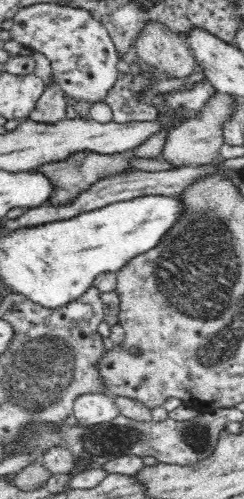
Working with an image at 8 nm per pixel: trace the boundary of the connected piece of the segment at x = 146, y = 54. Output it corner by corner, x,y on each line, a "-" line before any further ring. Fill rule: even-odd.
152,21
146,24
139,37
135,40
134,49
145,67
152,67
168,75
168,78
186,78
194,74
197,62
188,46
187,39
176,36
162,23

